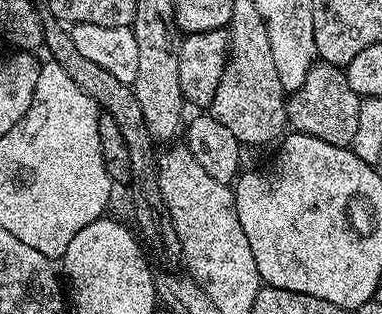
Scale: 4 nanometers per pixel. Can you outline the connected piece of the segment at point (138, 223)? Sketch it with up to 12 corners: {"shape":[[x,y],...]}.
{"shape":[[47,20],[45,52],[116,119],[128,147],[133,224],[162,267],[183,260],[156,147],[133,88]]}

